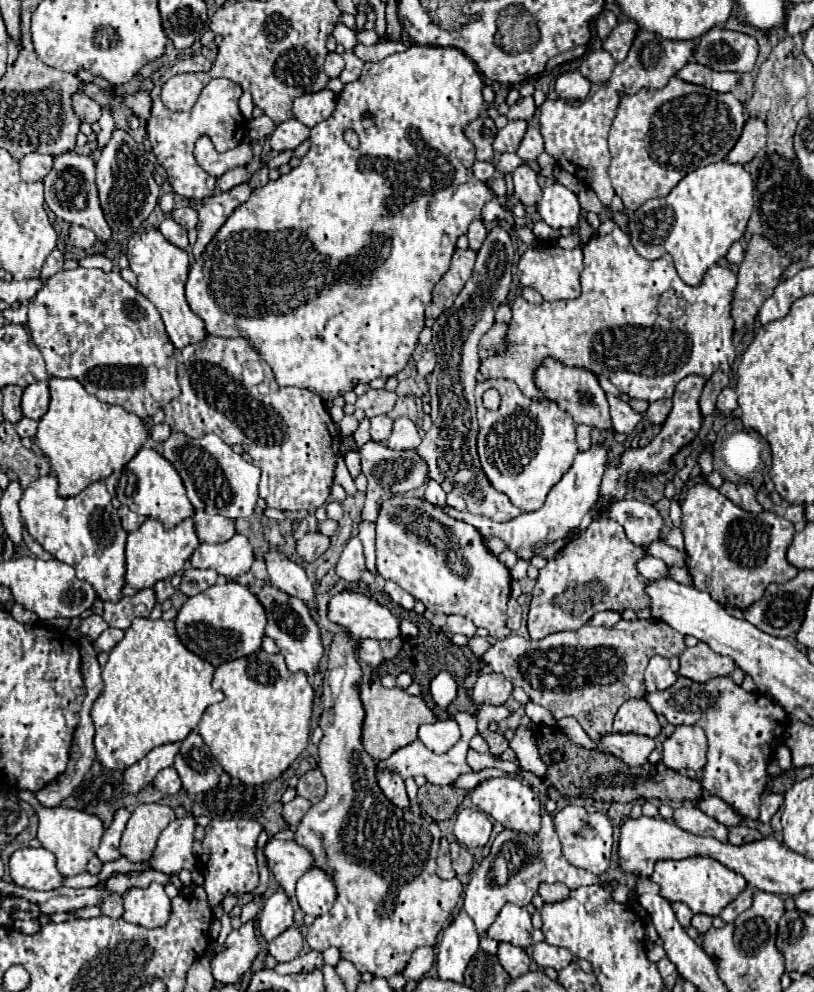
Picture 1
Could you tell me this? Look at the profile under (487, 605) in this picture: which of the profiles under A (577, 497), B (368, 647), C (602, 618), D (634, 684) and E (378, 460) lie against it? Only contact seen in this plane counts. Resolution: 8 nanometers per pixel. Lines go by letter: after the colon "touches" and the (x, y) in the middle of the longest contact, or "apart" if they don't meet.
A: touches (462, 520)
B: apart
C: apart
D: touches (502, 638)
E: touches (386, 497)

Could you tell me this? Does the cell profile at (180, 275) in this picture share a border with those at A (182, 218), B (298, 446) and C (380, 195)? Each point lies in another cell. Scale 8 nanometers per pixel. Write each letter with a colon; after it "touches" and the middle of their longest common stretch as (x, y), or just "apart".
A: apart
B: touches (192, 344)
C: touches (190, 306)

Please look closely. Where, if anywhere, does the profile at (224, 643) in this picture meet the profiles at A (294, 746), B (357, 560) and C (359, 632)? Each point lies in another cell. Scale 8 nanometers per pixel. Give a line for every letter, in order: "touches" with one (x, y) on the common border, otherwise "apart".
A: touches (238, 657)
B: apart
C: apart

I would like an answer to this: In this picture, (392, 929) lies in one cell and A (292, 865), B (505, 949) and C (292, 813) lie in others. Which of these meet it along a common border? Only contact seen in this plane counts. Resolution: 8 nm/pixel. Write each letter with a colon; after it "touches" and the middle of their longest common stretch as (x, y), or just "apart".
A: touches (306, 849)
B: apart
C: touches (303, 816)

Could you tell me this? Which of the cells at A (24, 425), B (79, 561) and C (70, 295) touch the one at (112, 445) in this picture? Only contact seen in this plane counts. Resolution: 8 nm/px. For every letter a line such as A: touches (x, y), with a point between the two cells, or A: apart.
A: touches (36, 430)
B: touches (77, 493)
C: touches (97, 397)

